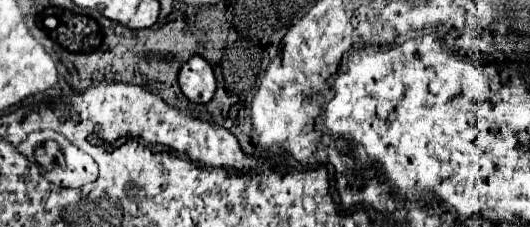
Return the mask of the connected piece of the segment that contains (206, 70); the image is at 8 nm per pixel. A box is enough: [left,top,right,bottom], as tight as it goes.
[179,55,215,103]

